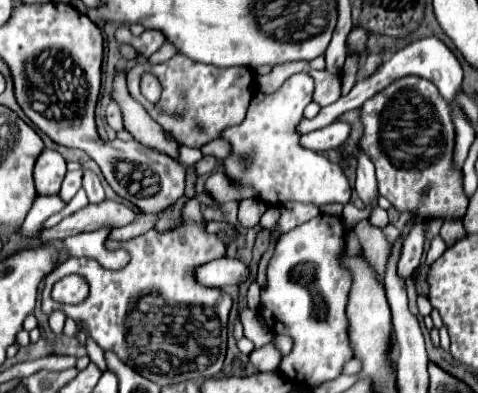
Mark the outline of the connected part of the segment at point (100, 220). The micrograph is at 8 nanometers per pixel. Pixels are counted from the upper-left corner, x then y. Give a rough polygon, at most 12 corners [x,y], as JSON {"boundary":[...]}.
{"boundary":[[116,201],[86,205],[42,235],[66,239],[84,231],[124,227],[138,217]]}

